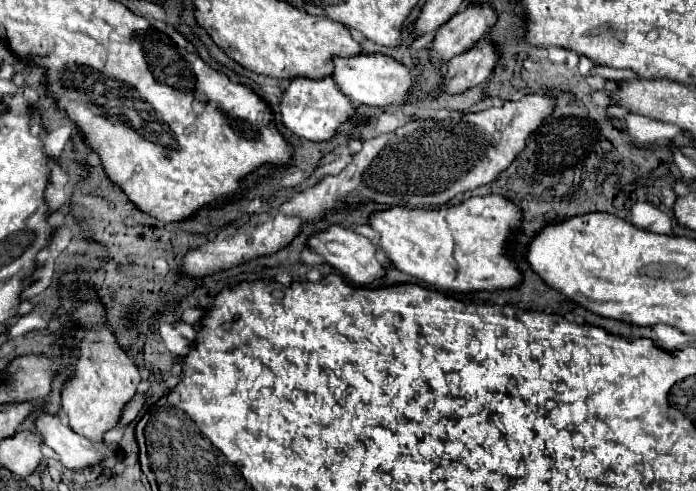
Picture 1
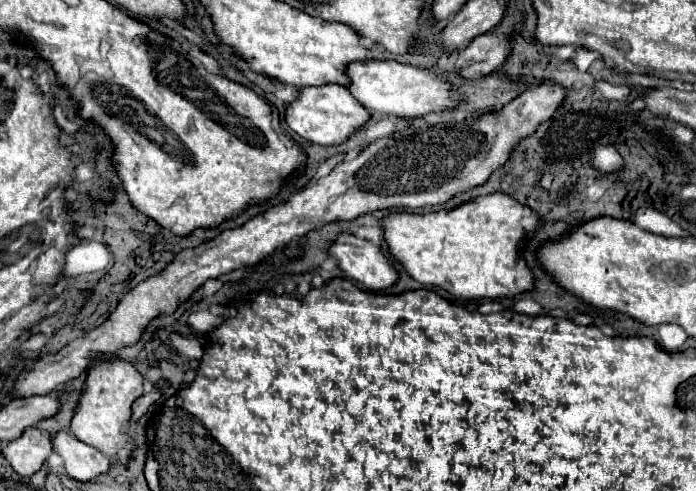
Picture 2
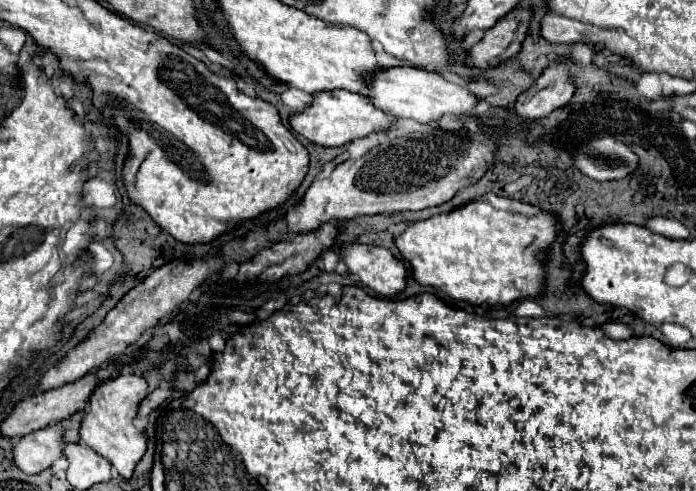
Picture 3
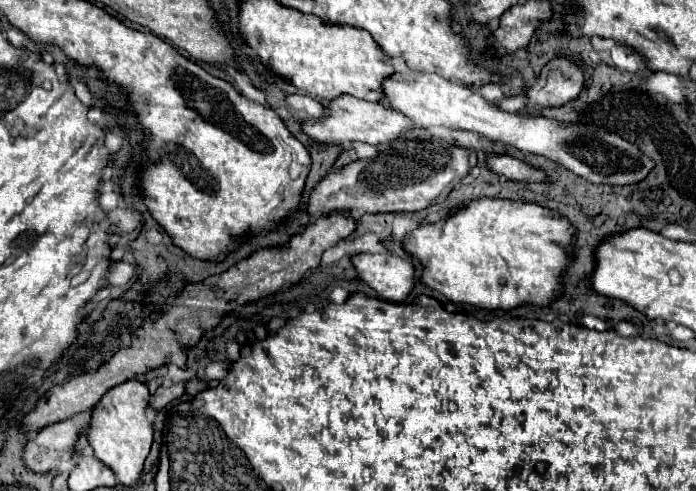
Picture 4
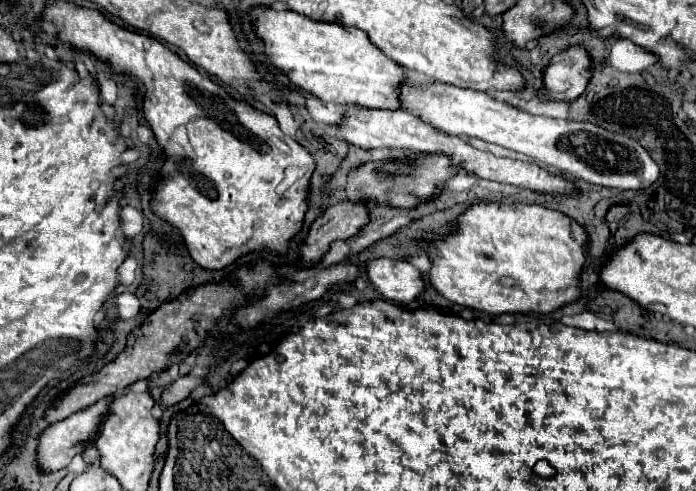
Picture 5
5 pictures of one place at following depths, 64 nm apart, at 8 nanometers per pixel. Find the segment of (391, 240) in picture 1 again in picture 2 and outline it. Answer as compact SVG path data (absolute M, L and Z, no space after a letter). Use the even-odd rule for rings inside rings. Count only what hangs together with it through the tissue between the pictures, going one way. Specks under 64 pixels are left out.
M506 194L478 196L452 210L438 210L430 214L390 212L388 216L382 218L384 242L388 244L390 256L396 258L416 282L424 286L442 288L456 298L468 298L468 300L516 296L532 288L534 276L524 264L524 260L518 256L518 244L524 238L524 234L534 232L536 224L538 224L536 214Z

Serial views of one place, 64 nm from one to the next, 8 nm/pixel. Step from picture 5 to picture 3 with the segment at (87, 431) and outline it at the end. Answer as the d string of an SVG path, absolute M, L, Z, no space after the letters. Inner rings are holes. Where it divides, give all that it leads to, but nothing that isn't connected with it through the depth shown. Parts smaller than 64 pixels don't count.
M46 426L26 434L12 448L14 464L24 474L38 474L46 470L56 458L62 456L62 430L60 426Z

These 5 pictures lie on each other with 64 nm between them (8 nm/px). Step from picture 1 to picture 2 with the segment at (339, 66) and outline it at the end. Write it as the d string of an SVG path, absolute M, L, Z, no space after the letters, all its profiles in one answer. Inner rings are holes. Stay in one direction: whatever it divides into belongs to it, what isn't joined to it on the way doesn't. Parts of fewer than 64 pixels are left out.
M396 60L352 62L346 68L346 76L350 80L348 90L364 104L364 108L370 108L370 112L378 112L378 114L416 118L416 116L424 116L432 110L452 108L460 102L460 96L452 94L450 86L444 80L434 78L432 74L418 70L414 66L400 64Z

